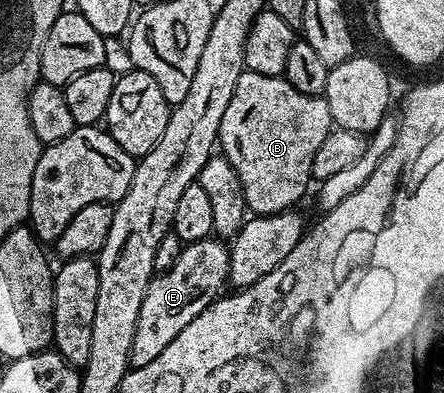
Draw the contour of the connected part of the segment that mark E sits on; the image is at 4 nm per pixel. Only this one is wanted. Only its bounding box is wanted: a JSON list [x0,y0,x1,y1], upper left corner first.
[129,235,229,367]

